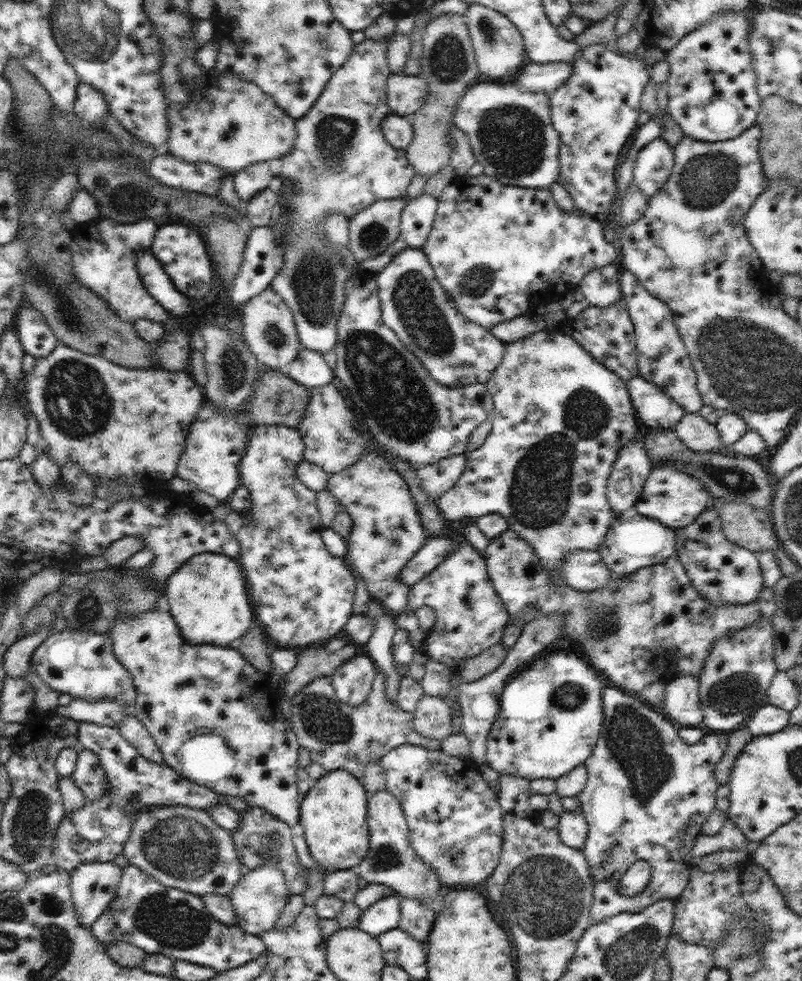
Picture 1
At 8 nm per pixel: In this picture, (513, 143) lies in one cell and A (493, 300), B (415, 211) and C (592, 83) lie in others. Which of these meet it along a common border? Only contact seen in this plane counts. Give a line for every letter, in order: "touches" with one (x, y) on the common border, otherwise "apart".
A: touches (514, 185)
B: apart
C: touches (558, 136)

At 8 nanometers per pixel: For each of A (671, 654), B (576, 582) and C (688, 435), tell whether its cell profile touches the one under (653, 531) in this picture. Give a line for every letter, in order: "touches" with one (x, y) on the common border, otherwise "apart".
A: touches (655, 563)
B: touches (604, 563)
C: apart

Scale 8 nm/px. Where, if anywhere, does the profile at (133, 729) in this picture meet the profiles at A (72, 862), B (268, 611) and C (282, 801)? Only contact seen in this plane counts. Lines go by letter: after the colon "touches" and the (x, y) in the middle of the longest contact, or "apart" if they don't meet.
A: touches (137, 748)
B: apart
C: touches (151, 736)

